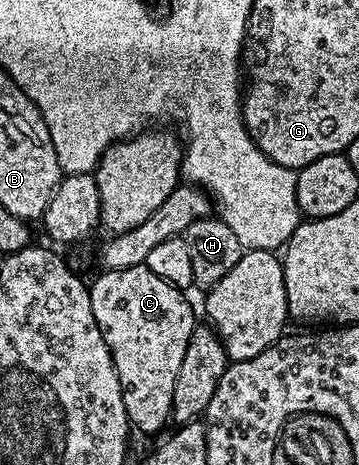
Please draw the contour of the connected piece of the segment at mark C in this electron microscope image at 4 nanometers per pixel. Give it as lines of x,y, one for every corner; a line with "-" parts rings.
146,264
137,265
136,267
128,267
127,269
107,269
99,272
99,274
99,277
94,281
94,285
92,281
92,284
89,286
90,298
92,299
92,315
96,315
96,323
100,327
100,331
108,343
108,351
112,355
112,363
116,367
116,375
120,379
126,420
133,426
133,428
135,425
135,427
142,433
159,432
158,434
161,434
163,432
161,429
165,427
166,420
169,422
174,412
172,393
176,387
176,375
180,375
180,363
184,363
184,351
188,351
188,339
196,327
196,321
194,321
194,309
190,306
190,301
186,298
187,294
183,292
183,290
177,289
174,285
170,285
164,279
160,279
160,275
156,275
152,272

